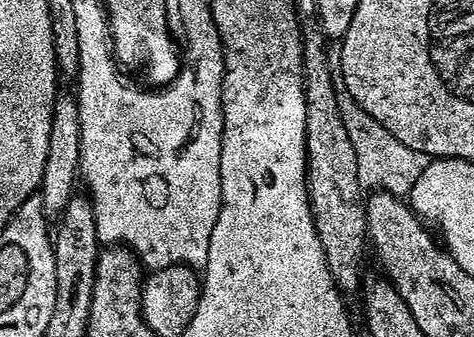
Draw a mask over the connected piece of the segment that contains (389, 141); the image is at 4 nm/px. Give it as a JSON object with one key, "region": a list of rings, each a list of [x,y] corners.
{"region":[[[343,92],[338,95],[337,102],[340,108],[340,117],[351,144],[355,146],[355,162],[357,163],[357,177],[362,189],[373,192],[390,192],[393,196],[408,197],[409,192],[419,182],[419,174],[427,170],[431,159],[426,152],[411,150],[411,146],[403,146],[391,130],[387,130],[371,114],[362,112],[360,106]]]}

